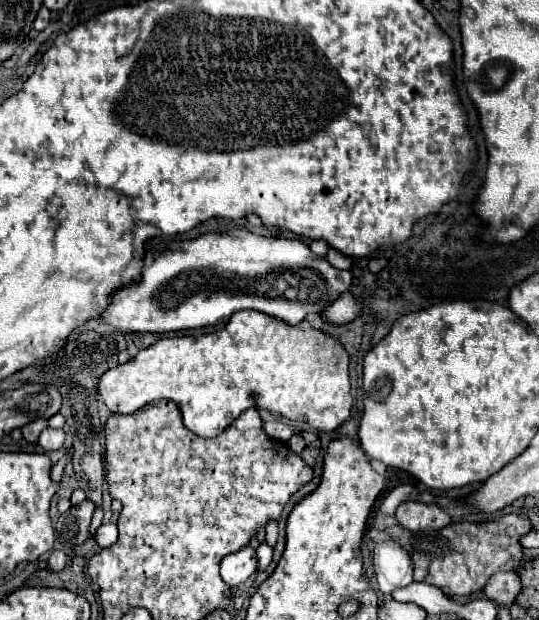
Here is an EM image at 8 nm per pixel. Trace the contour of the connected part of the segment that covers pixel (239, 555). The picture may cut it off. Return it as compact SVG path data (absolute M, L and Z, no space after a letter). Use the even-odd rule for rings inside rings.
M249 544L221 560L221 578L229 586L237 586L245 582L255 570L257 570L257 554L255 548Z

